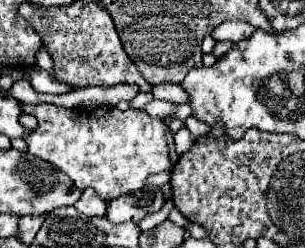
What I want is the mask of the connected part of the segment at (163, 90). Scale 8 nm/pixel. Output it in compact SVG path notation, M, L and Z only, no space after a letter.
M161 83L153 87L153 97L155 99L165 99L173 103L187 103L187 97L183 95L183 89L173 83Z

